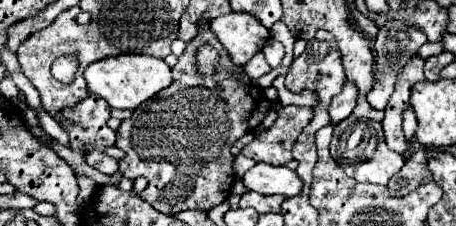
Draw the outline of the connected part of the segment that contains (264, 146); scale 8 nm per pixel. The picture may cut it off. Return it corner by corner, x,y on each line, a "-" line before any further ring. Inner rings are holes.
282,106
278,110
278,120
268,128
268,130
262,130
248,146
242,148
242,154
256,160
256,162
266,162
266,164
272,164
272,166
282,166
286,162
292,160
292,146
296,142
296,138
300,136
302,128
312,120
312,108
304,108
304,106

